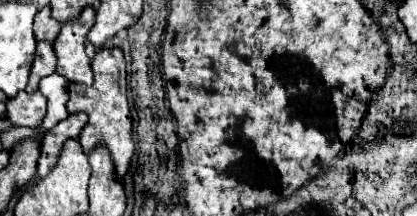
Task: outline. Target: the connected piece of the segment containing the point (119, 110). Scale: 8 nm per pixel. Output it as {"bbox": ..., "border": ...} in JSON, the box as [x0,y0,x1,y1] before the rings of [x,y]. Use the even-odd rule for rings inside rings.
{"bbox":[68,47,134,181],"border":[[[118,47],[96,51],[92,61],[94,71],[94,85],[76,85],[70,83],[70,99],[68,99],[68,113],[84,111],[88,115],[88,123],[80,133],[80,145],[86,153],[92,151],[94,145],[106,145],[114,163],[114,175],[118,181],[130,171],[130,163],[134,157],[134,139],[132,139],[132,115],[128,107],[128,85],[126,85],[126,59]]]}

